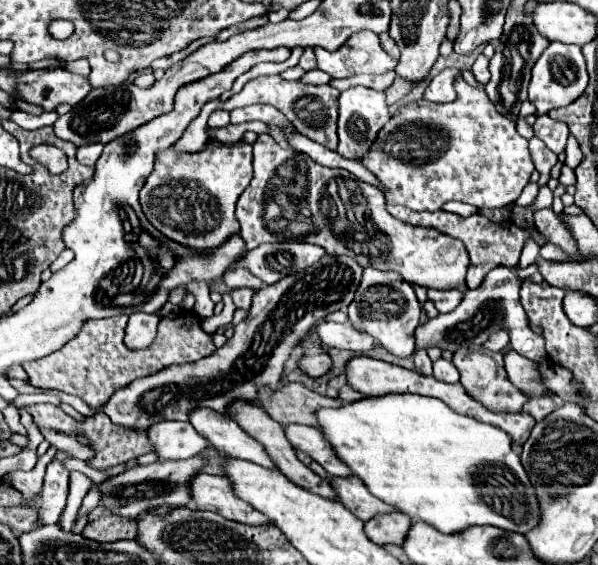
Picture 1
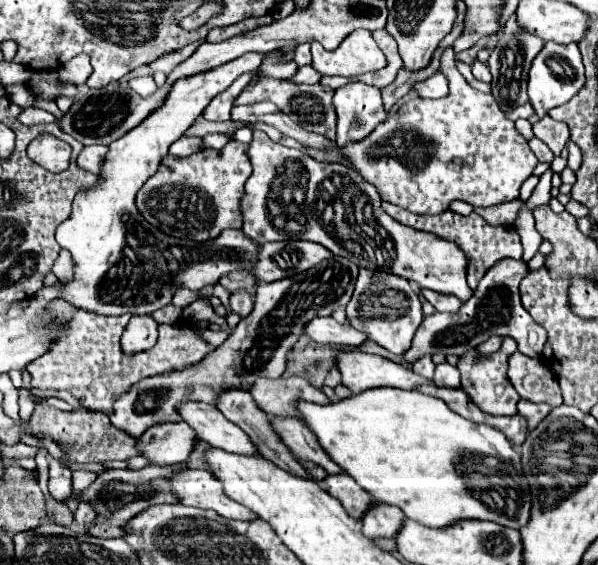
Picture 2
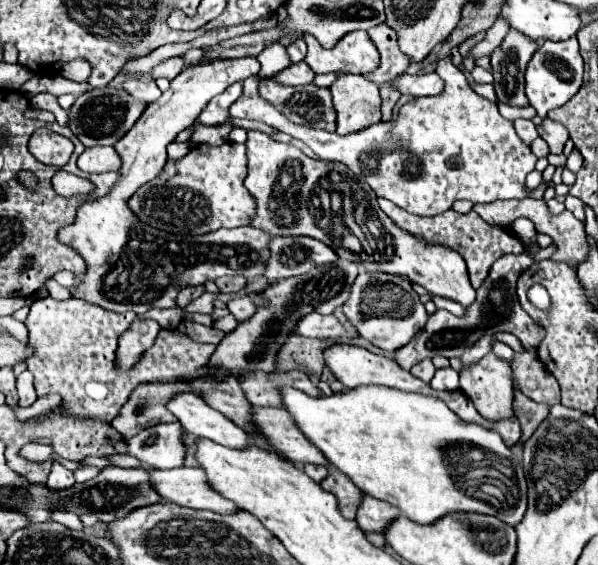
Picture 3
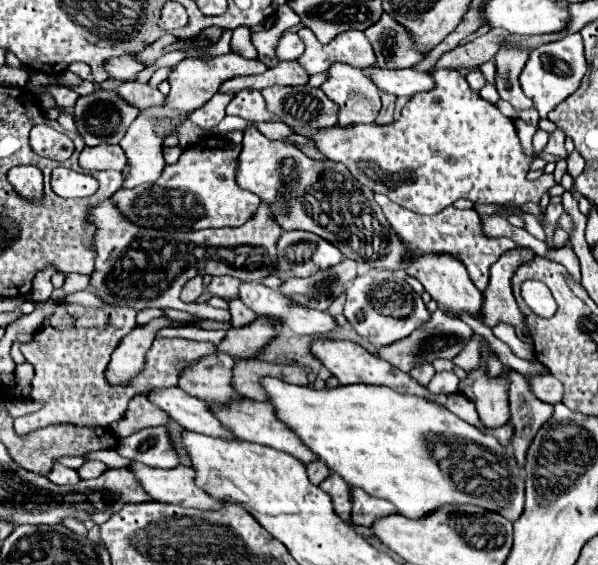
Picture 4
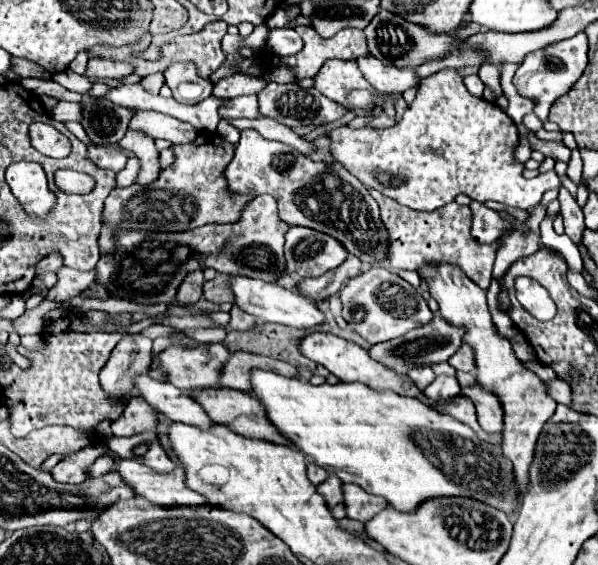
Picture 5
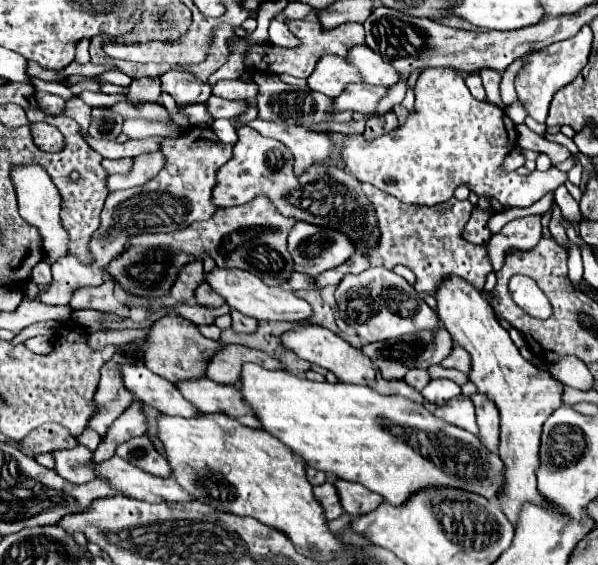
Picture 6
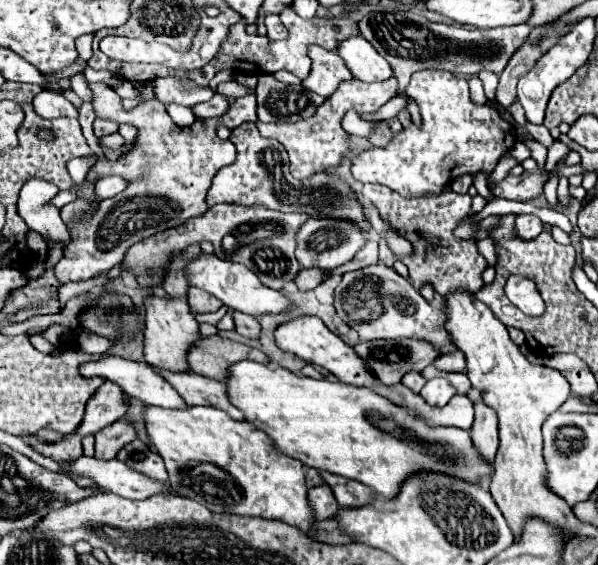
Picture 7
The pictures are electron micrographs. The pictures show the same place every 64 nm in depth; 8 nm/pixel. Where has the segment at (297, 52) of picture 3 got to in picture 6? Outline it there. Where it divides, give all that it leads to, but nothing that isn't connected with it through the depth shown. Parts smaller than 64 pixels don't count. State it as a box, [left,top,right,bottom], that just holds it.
[270,20,298,48]

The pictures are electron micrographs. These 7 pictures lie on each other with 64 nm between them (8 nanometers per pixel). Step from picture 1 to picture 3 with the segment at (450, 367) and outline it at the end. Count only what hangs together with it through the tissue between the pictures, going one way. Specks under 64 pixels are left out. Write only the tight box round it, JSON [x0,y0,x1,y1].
[430,368,458,390]

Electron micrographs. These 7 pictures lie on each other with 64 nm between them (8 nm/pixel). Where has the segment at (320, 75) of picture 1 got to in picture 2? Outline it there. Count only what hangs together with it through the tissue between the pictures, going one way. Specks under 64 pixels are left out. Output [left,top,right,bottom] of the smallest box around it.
[290,66,320,84]

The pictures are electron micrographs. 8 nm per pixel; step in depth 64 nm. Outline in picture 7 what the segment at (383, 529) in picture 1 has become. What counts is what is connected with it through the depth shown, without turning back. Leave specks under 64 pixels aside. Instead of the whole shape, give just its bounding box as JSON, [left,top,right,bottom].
[320,472,374,508]

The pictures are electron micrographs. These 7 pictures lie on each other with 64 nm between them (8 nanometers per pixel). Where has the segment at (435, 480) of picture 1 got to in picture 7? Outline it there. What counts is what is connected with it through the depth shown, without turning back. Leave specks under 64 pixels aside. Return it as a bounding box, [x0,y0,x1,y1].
[226,360,494,498]

